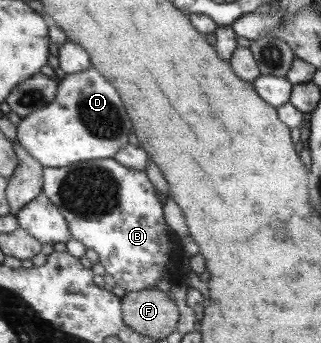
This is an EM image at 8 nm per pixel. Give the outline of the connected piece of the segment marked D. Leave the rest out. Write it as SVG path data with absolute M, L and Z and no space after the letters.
M93 65L88 71L67 74L57 100L19 123L18 138L42 168L110 159L130 143L132 119L128 113L119 89Z

